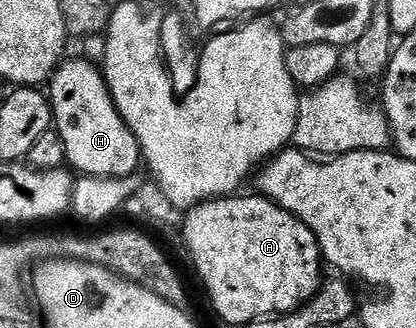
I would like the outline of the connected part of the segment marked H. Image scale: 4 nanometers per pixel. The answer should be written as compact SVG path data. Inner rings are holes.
M76 57L70 63L62 62L48 80L47 94L53 107L55 129L63 137L63 145L67 149L67 163L74 172L82 171L82 176L95 179L124 179L125 176L134 174L138 170L137 166L142 166L143 156L139 141L118 113L109 86L105 84L104 74L92 62L81 57Z

